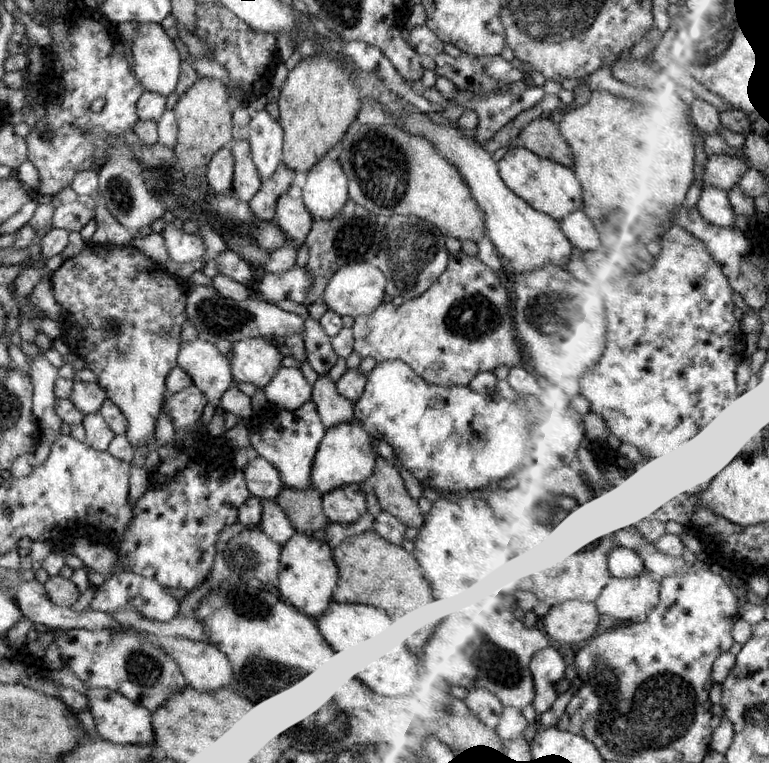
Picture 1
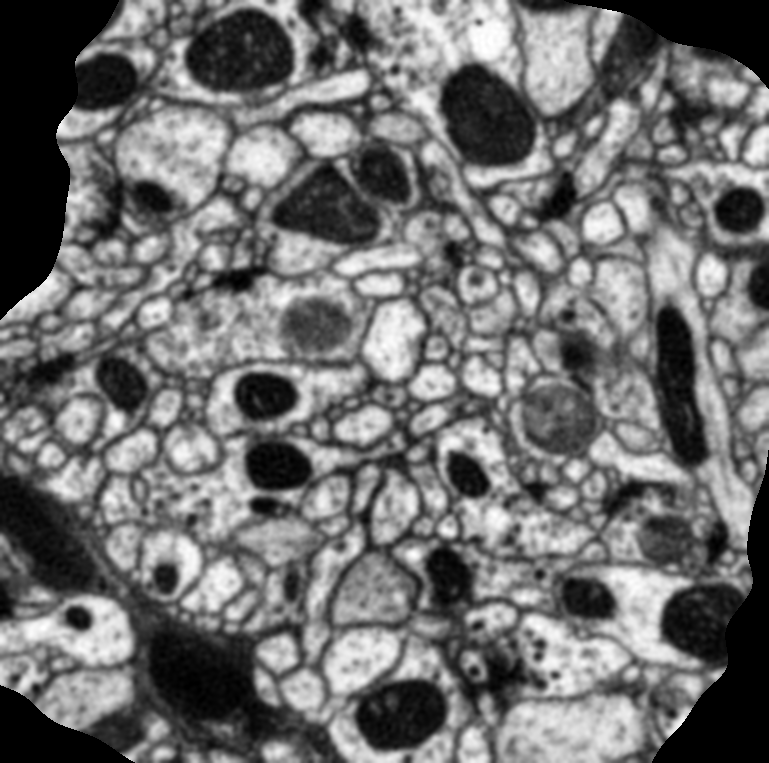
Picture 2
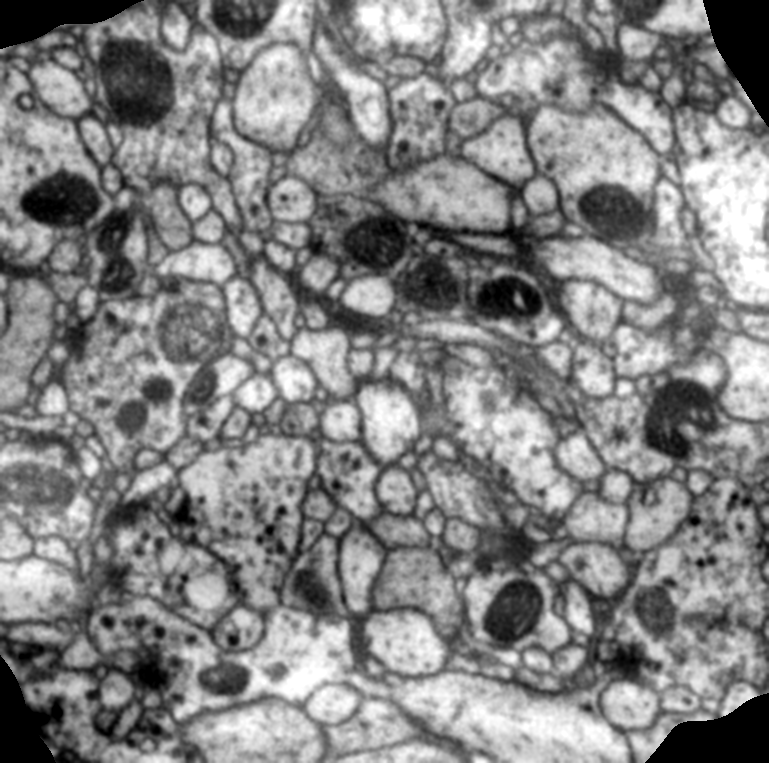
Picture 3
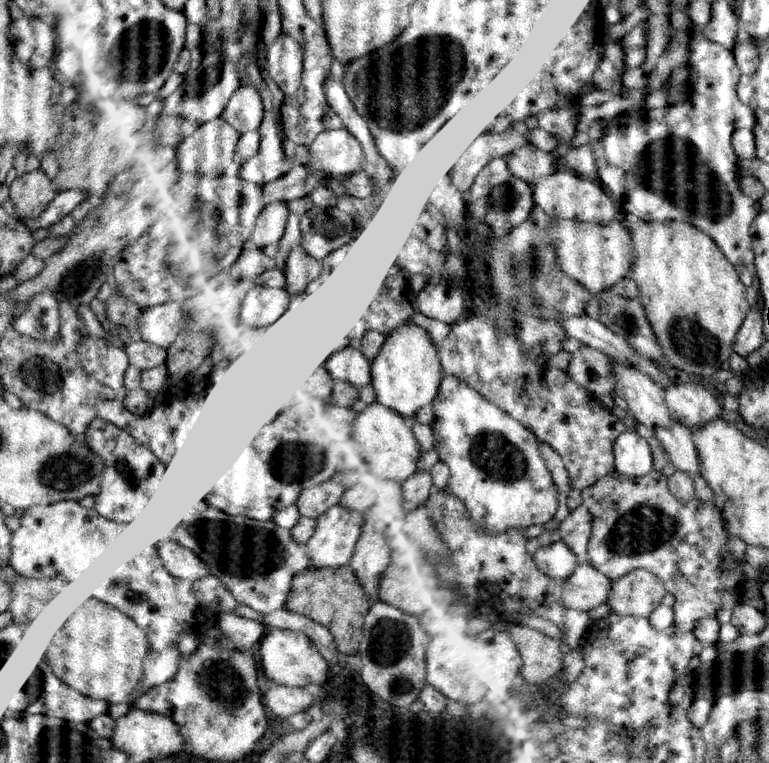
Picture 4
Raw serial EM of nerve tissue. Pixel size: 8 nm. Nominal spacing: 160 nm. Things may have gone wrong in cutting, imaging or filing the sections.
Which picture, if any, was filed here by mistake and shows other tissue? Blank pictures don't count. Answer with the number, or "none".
none

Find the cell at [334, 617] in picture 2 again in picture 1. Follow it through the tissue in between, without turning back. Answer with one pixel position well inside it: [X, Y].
[377, 572]

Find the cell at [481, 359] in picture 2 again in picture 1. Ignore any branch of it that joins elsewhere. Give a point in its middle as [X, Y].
[210, 369]

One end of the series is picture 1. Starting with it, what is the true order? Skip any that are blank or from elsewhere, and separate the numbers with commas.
1, 3, 4, 2

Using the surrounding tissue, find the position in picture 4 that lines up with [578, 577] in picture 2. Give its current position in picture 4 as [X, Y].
[113, 456]

